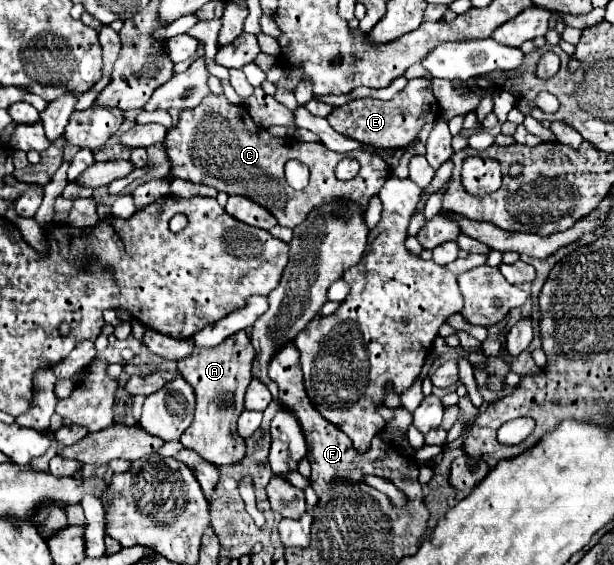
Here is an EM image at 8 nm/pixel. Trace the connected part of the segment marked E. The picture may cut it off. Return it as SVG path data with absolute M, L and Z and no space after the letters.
M411 79L407 87L397 93L391 101L379 99L355 99L343 107L337 107L329 117L329 125L343 137L355 139L359 143L383 147L383 149L401 149L413 143L425 123L435 121L439 115L437 99L429 87L427 79Z

